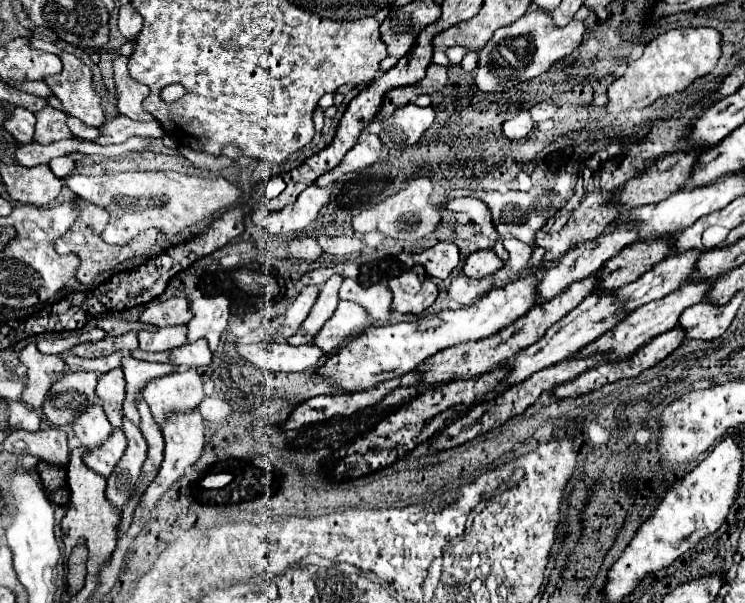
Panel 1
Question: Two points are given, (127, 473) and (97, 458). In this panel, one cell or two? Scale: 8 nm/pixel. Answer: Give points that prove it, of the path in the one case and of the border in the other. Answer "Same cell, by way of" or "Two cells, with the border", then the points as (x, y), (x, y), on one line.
Two cells, with the border (107, 478), (112, 474), (112, 471), (114, 471), (116, 465), (118, 465), (126, 452), (127, 439), (121, 429)

